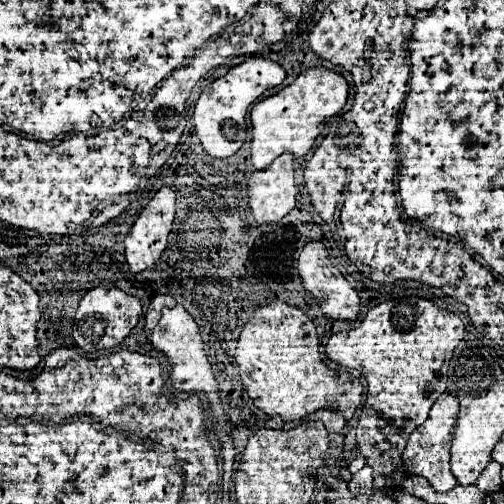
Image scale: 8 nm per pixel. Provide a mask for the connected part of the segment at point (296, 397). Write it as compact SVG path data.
M273 301L253 313L253 317L243 325L239 341L237 341L237 351L235 359L239 365L239 377L243 383L243 389L247 395L255 401L255 405L267 413L267 415L279 415L285 423L299 421L307 417L309 413L315 413L319 409L331 409L339 411L345 421L353 417L357 407L361 405L361 395L363 395L363 385L359 379L351 379L349 373L335 373L329 369L321 357L319 357L319 339L317 339L317 329L313 321L297 307L289 307L283 301Z

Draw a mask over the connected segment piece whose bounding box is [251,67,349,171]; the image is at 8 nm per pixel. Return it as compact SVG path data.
M313 67L299 73L299 77L289 85L283 87L279 93L265 97L259 101L251 111L251 123L253 123L253 139L251 139L251 159L255 169L267 169L271 161L283 153L291 153L293 157L305 157L315 139L321 133L321 125L335 113L341 111L341 107L347 101L347 81L343 75Z

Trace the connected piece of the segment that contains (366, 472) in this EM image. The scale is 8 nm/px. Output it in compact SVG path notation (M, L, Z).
M365 465L361 471L357 471L353 475L353 479L349 481L349 491L351 491L351 495L369 495L375 491L373 469L369 465Z

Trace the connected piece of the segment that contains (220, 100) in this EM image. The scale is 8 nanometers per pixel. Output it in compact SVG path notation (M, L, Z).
M251 57L245 63L229 69L227 75L215 79L209 85L211 89L209 89L207 97L197 101L195 113L193 113L195 131L197 131L197 137L201 139L205 153L211 157L217 157L217 159L235 155L247 135L245 115L247 115L249 105L255 99L259 99L267 89L281 85L285 77L287 77L287 73L279 63L275 63L271 59L263 59L263 57Z

